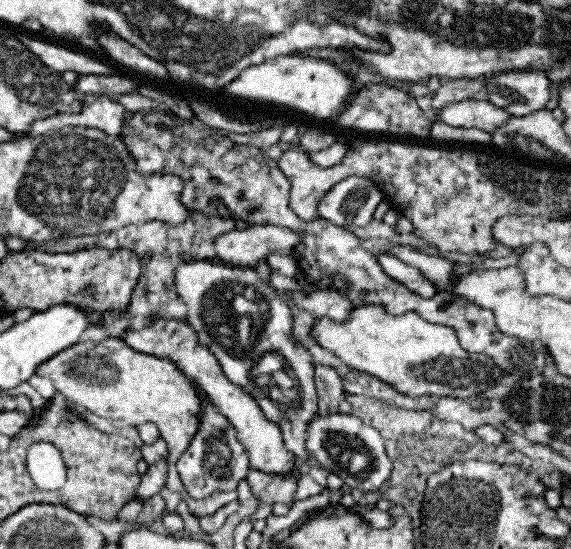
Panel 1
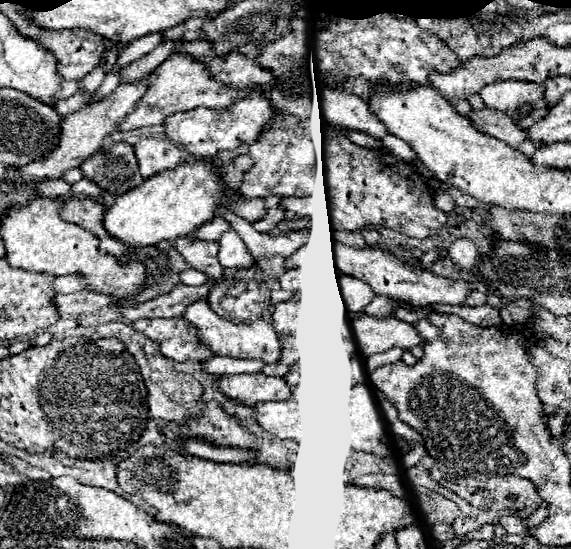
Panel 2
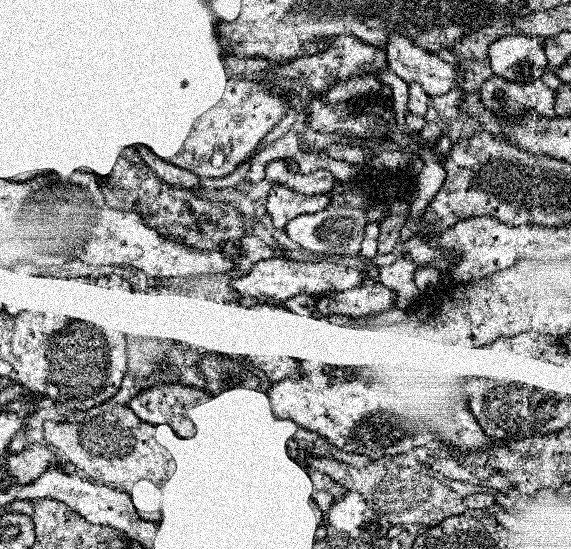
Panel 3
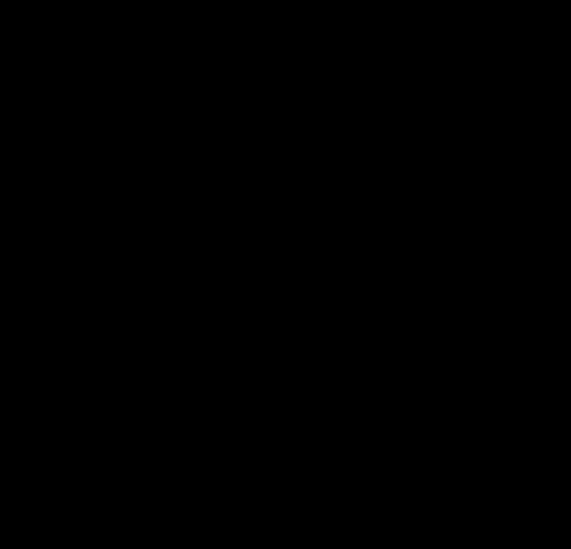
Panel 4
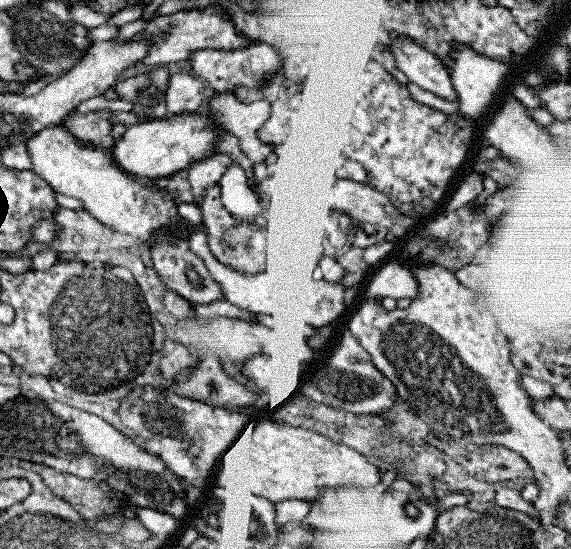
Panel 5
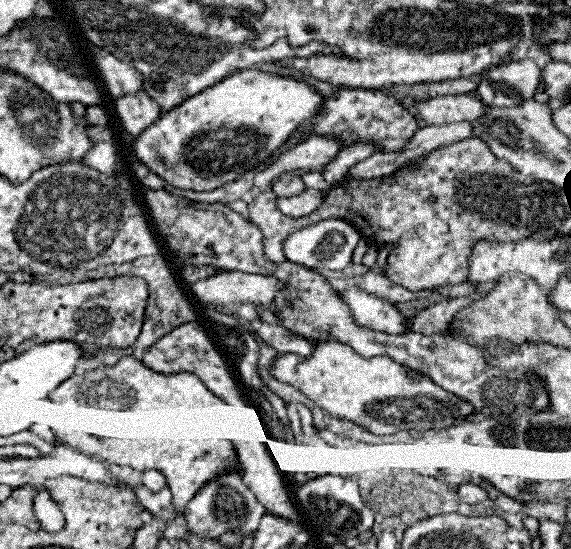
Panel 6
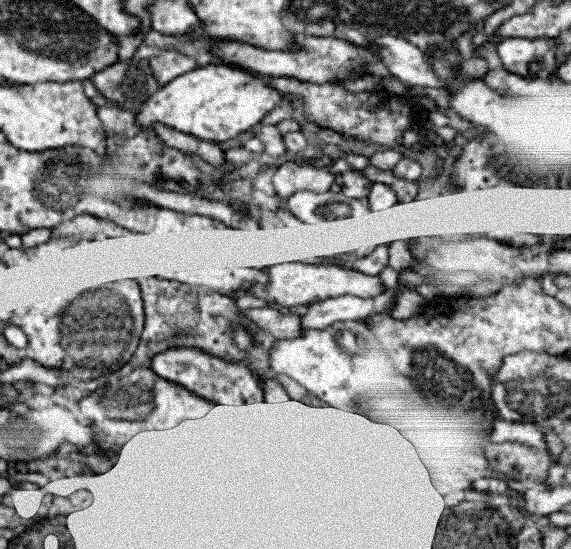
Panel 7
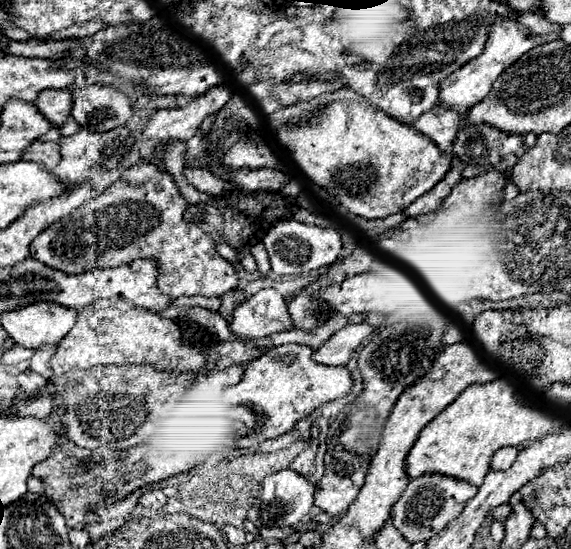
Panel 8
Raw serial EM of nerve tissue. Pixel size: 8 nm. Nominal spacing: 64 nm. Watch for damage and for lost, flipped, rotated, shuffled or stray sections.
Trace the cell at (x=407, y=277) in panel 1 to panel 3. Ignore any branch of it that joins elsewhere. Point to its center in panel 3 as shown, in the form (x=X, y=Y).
(x=371, y=300)

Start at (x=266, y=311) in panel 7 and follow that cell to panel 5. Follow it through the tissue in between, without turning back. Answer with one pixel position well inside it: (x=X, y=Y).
(x=238, y=338)

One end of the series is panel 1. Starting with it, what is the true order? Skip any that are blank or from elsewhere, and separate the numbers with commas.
1, 6, 8, 3, 7, 2, 5

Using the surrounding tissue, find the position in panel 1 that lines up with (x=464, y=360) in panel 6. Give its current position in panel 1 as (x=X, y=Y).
(x=482, y=320)

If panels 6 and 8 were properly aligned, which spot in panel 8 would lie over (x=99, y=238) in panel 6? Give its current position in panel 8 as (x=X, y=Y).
(x=512, y=266)

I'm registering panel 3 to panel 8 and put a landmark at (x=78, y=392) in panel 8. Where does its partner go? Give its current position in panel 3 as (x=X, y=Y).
(x=553, y=356)

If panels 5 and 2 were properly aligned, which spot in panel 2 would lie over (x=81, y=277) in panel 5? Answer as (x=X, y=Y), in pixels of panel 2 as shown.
(x=64, y=354)

